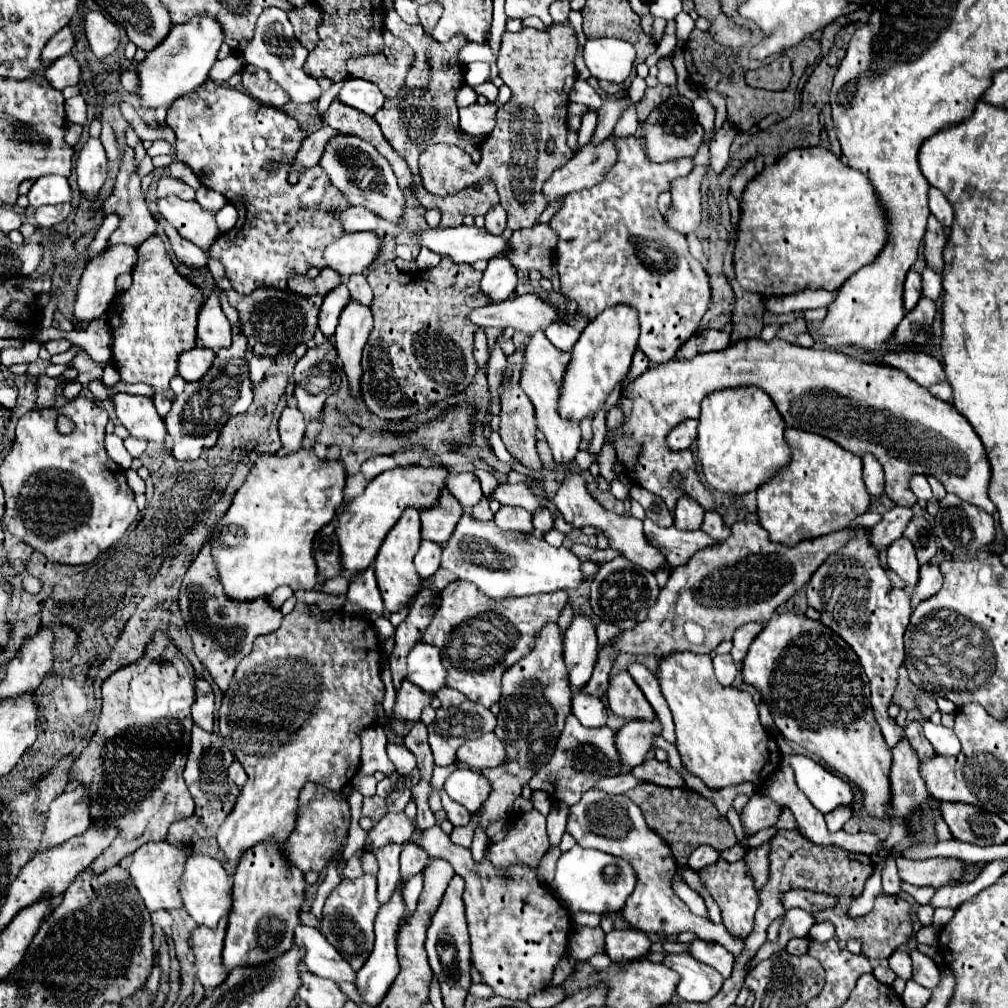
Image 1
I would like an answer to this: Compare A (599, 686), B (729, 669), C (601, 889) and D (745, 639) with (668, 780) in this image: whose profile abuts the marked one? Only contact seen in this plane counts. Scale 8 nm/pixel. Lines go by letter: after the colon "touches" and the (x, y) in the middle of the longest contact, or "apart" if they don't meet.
A: apart
B: apart
C: apart
D: apart

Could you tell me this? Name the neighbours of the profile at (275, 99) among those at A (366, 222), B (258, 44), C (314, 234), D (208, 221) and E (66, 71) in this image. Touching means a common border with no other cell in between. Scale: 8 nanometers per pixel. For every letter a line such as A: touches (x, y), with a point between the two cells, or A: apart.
A: apart
B: touches (271, 78)
C: touches (259, 100)
D: apart
E: apart

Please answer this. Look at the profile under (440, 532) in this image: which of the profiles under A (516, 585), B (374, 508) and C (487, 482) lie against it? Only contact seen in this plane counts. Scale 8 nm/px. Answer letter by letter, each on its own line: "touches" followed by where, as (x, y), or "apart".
A: touches (455, 528)
B: touches (435, 503)
C: apart

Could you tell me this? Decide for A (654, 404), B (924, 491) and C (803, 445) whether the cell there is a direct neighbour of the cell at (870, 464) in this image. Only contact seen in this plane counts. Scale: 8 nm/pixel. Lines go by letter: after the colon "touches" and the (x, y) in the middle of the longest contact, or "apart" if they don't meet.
A: touches (881, 466)
B: apart
C: touches (862, 477)

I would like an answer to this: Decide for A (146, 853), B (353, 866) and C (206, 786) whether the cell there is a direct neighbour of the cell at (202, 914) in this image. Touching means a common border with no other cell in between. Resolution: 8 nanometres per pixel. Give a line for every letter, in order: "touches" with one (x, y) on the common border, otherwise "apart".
A: touches (181, 882)
B: apart
C: touches (204, 854)

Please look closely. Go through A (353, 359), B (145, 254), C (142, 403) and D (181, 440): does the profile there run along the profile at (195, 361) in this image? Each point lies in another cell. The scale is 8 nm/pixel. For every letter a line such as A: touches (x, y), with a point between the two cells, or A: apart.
A: apart
B: touches (179, 355)
C: apart
D: touches (206, 372)

